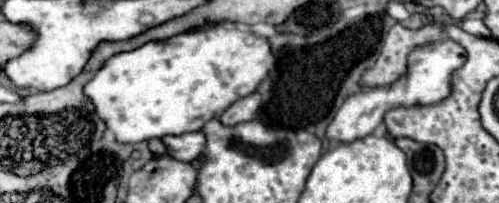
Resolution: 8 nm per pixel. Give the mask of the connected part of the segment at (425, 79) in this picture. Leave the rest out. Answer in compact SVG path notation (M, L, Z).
M443 38L439 42L429 42L425 46L415 48L407 56L407 76L397 78L389 86L365 88L353 94L351 98L347 98L339 108L337 116L333 118L331 126L327 128L327 136L339 142L353 142L353 140L359 140L361 136L369 136L383 122L385 112L389 112L391 108L439 104L441 100L449 98L453 72L457 72L461 64L465 64L465 48L461 48L455 40Z

